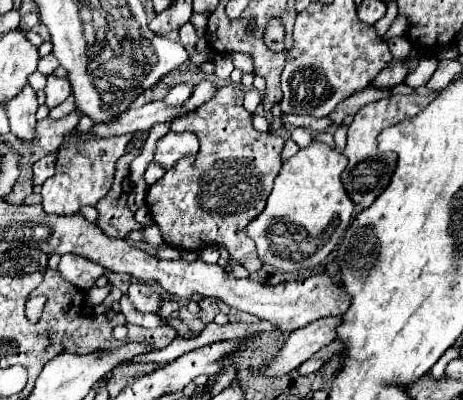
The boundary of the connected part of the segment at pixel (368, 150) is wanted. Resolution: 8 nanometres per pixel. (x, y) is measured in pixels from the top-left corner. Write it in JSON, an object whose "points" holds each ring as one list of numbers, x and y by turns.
{"points":[[439,91,437,93,411,93,411,95,391,95,387,99,381,99,377,103,371,103,371,105,365,105,363,109,359,109,355,113,355,119,353,123,349,125,349,133,347,133,347,145,345,145,345,155,349,159,349,165,347,169,343,171,341,175,341,181,345,185,345,191,347,195,353,199,355,205,359,207,369,207,375,197,389,185,389,179,391,179,391,173,395,169,395,155,389,153,389,155,381,155,377,153,377,135,385,129,385,127,391,127,403,119,409,119,409,117,415,117,419,111,423,111,433,99,439,97]]}

